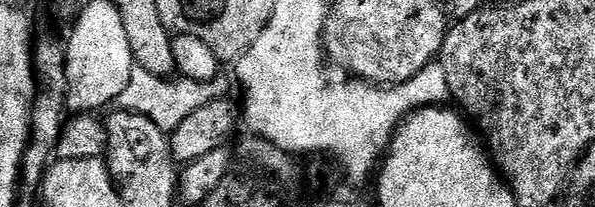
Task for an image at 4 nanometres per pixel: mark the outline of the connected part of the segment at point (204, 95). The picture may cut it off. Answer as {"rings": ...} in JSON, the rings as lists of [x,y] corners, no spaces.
{"rings":[[[135,67],[129,76],[127,88],[120,92],[115,105],[120,110],[132,111],[134,114],[145,114],[162,131],[171,134],[180,126],[181,121],[190,116],[192,112],[204,108],[205,105],[216,99],[222,99],[229,95],[230,86],[224,78],[224,76],[219,76],[209,81],[178,78],[173,83],[174,81],[171,79],[153,76],[152,73]]]}

